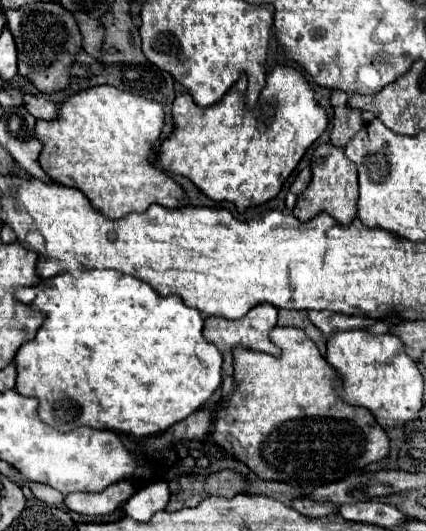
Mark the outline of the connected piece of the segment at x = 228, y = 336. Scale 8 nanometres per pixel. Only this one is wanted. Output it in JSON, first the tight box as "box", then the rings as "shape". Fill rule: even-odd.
{"box":[204,305,280,397],"shape":[[[256,305],[254,309],[250,309],[250,313],[242,319],[236,321],[228,321],[228,319],[218,319],[218,317],[208,317],[204,323],[204,337],[208,343],[216,345],[216,349],[222,353],[224,357],[224,365],[222,365],[222,397],[230,397],[232,391],[236,391],[236,381],[234,381],[234,347],[246,347],[252,351],[262,351],[262,353],[270,353],[270,355],[280,355],[280,349],[270,341],[270,331],[276,327],[276,317],[278,317],[278,309],[274,309],[272,305]]]}

